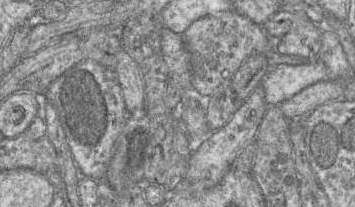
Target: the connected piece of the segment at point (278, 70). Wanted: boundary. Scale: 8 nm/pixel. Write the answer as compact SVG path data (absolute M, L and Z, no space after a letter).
M319 59L300 64L281 64L270 68L261 82L267 106L279 105L304 88L327 79L326 68Z

